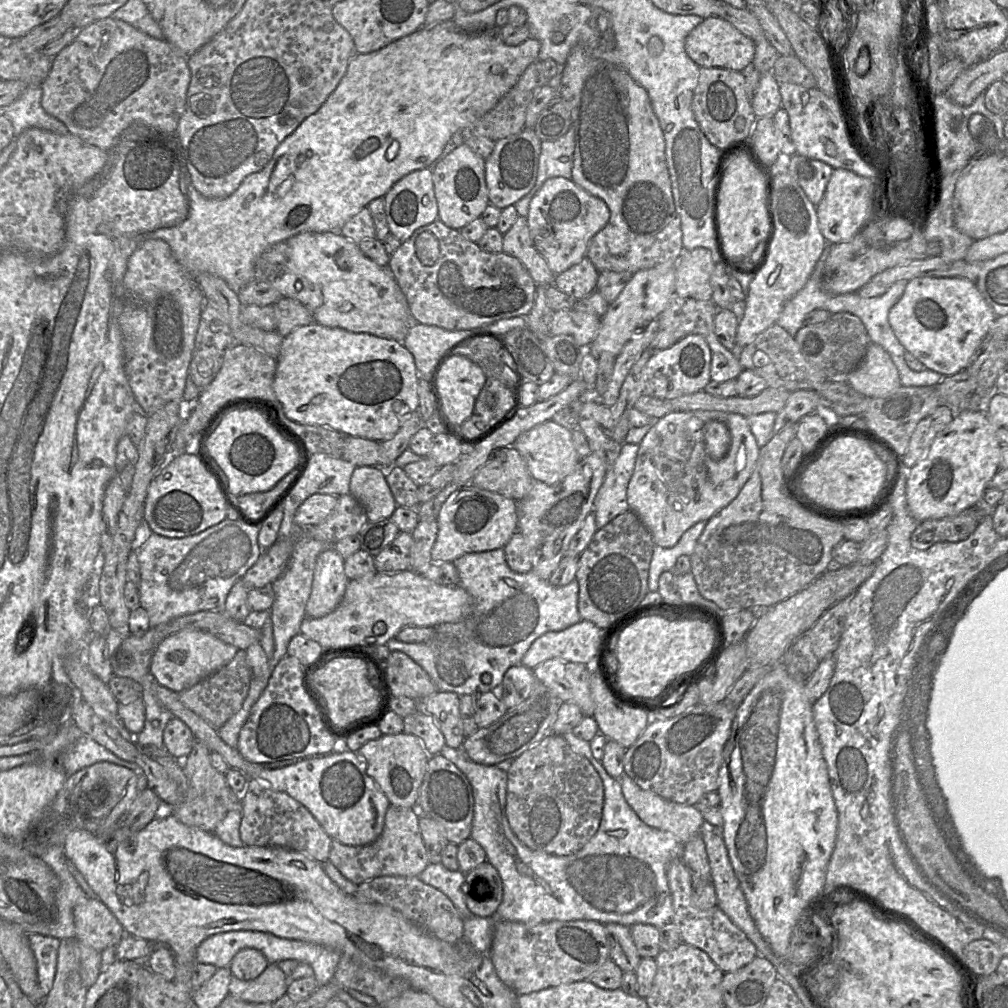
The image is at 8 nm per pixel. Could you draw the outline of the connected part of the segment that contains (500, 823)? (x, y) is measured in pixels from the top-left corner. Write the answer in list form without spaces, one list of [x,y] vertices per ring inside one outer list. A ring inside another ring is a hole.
[[[569,731],[563,734],[562,736],[575,752],[583,755],[585,758],[587,758],[591,762],[591,764],[594,766],[594,768],[600,775],[603,782],[603,786],[604,786],[604,804],[603,804],[603,809],[602,809],[602,818],[601,818],[600,825],[597,832],[580,850],[578,850],[577,852],[573,854],[564,855],[564,856],[552,855],[552,854],[547,854],[544,852],[532,850],[528,848],[526,845],[524,845],[512,831],[509,825],[507,816],[506,816],[506,793],[507,793],[507,780],[508,780],[507,771],[509,770],[514,759],[507,759],[496,765],[483,765],[469,759],[464,753],[464,751],[462,750],[462,748],[455,749],[455,748],[451,748],[445,745],[440,751],[440,754],[442,756],[450,760],[452,763],[454,763],[466,775],[466,777],[468,778],[472,786],[473,797],[474,797],[474,814],[473,814],[470,838],[478,842],[483,847],[483,849],[486,852],[487,862],[492,864],[495,867],[495,869],[498,871],[502,880],[502,885],[503,885],[502,902],[499,905],[498,909],[496,910],[497,919],[508,920],[512,922],[521,922],[521,923],[525,923],[529,925],[536,925],[536,924],[549,922],[553,920],[559,920],[559,921],[592,920],[592,921],[600,922],[604,925],[608,923],[616,923],[616,924],[624,925],[627,927],[631,927],[635,924],[648,924],[648,925],[655,926],[656,928],[663,927],[664,925],[671,922],[673,913],[674,913],[672,895],[670,892],[668,879],[667,879],[667,870],[670,863],[674,859],[682,859],[683,851],[684,851],[684,843],[673,833],[668,832],[668,831],[662,831],[657,828],[651,827],[645,824],[638,817],[635,811],[627,803],[622,793],[620,780],[609,775],[606,769],[604,768],[602,762],[594,758],[591,748],[590,748],[590,743],[588,741],[577,737],[576,735],[573,734],[572,731]]]

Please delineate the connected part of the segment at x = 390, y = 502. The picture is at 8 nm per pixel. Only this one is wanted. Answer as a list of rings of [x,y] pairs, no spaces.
[[[358,466],[350,480],[350,494],[364,507],[368,521],[389,519],[397,503],[386,481],[386,470],[379,466]]]

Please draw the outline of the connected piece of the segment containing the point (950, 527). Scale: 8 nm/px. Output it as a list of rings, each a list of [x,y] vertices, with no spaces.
[[[981,501],[957,515],[920,522],[911,535],[911,545],[915,549],[926,550],[937,542],[965,540],[986,515],[992,514],[993,508]]]

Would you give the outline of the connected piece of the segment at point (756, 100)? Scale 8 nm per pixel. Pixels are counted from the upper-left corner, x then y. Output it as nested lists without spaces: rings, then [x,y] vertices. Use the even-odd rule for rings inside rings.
[[[772,72],[761,74],[751,106],[757,118],[773,117],[782,107],[778,82]]]

